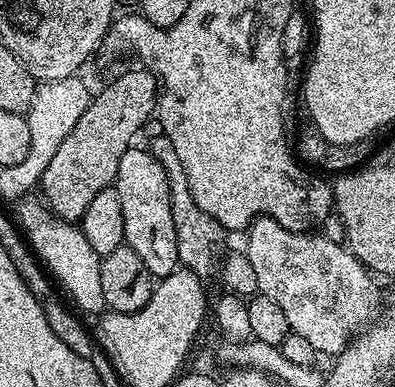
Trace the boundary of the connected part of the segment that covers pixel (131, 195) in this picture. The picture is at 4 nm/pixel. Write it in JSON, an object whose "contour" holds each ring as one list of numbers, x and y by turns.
{"contour":[[128,147,125,154,121,154,121,166,117,166,115,193,121,198,121,210,125,214,125,241,145,262,152,277,162,278,174,272,180,267,178,258,177,242,175,241,173,218,171,217,169,178,166,177,163,164,156,160,146,147]]}

